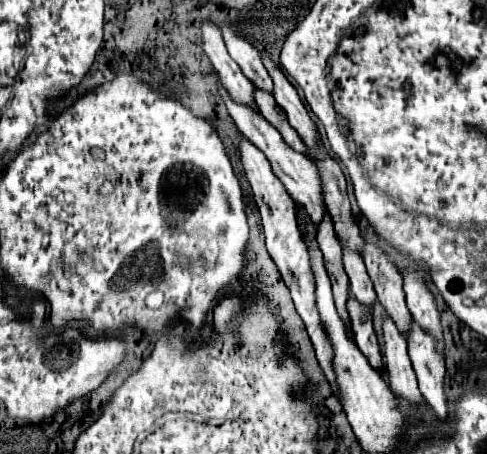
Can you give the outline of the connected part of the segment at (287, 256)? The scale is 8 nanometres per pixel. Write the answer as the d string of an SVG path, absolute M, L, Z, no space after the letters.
M241 137L241 141L239 141L239 155L241 155L245 177L247 177L249 185L251 185L251 191L253 191L253 199L255 199L255 203L259 207L259 213L261 213L261 223L263 223L263 231L265 231L265 239L267 239L267 251L269 251L271 259L275 261L275 265L277 265L285 285L289 287L289 293L291 293L291 299L295 303L295 309L301 315L301 319L303 319L303 323L307 327L307 333L309 333L309 337L313 341L313 347L317 351L319 365L321 365L323 373L327 375L329 383L335 389L335 373L333 373L333 367L331 367L331 359L333 359L331 345L329 345L329 339L327 339L325 331L321 329L319 313L315 309L315 281L313 281L313 273L311 273L311 267L309 267L307 249L305 249L301 231L297 227L295 203L287 195L283 183L273 175L271 165L265 159L265 155L255 145L251 145L249 139Z

